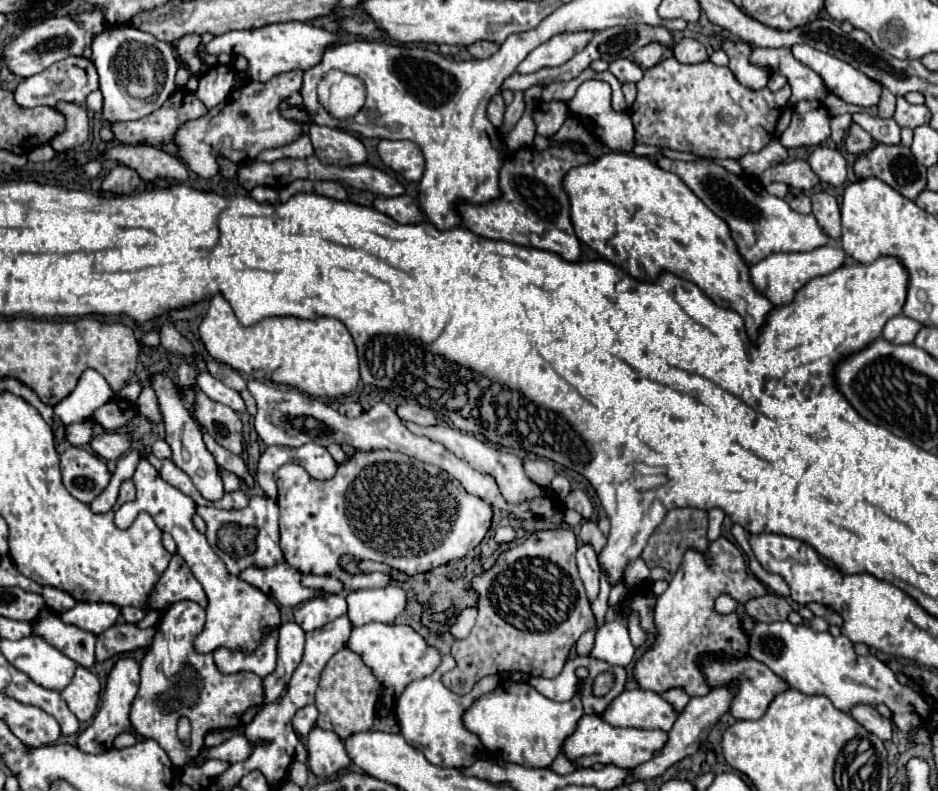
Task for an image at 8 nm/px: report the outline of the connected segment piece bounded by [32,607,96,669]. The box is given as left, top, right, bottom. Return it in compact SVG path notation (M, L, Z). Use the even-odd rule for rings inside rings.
M48 607L40 611L38 619L32 623L34 633L46 639L50 645L54 645L58 651L68 655L78 665L90 669L96 663L94 645L96 635L82 631L74 625L64 625L58 617L58 613L52 613Z

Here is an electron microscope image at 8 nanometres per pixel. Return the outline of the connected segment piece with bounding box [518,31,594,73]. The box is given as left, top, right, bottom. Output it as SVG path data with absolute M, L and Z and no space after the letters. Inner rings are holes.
M576 31L576 33L562 33L554 35L554 39L548 39L540 47L536 47L520 65L518 73L534 73L542 67L558 67L566 61L570 61L576 53L580 53L586 43L594 37L594 31Z

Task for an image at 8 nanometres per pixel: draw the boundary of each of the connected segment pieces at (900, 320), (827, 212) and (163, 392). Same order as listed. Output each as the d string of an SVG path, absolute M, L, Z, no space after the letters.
M896 315L892 317L886 327L884 327L884 333L882 337L890 343L912 343L914 341L914 335L918 335L918 331L922 329L922 323L906 317L906 315Z
M824 191L814 193L812 195L812 213L818 219L824 233L836 241L840 237L840 209L838 209L836 197L832 197Z
M154 375L152 389L156 391L158 401L160 401L160 409L162 409L162 415L164 415L164 427L166 427L166 443L172 447L174 465L178 465L184 473L190 475L190 479L194 481L196 489L202 493L204 499L208 499L208 501L222 499L224 485L222 485L218 463L216 463L214 455L210 455L210 451L208 451L208 447L206 447L206 443L202 439L200 427L196 425L196 421L192 419L190 411L180 401L178 389L172 385L172 381L166 375Z

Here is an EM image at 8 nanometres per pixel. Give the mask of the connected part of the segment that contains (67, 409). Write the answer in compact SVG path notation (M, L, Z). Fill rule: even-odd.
M94 369L84 371L76 389L54 407L56 419L62 421L62 427L58 427L54 435L62 439L66 425L88 421L94 415L94 411L108 403L110 399L114 399L114 391L106 383L106 379Z

